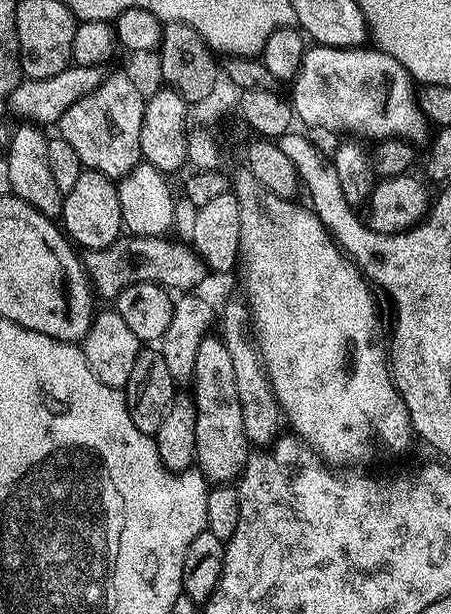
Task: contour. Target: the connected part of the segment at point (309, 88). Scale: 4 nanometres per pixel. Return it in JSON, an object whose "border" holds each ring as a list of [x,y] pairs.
{"border":[[[313,45],[305,51],[292,87],[294,88],[292,94],[290,93],[290,101],[293,113],[299,121],[301,119],[312,128],[330,132],[337,131],[340,134],[348,134],[344,136],[355,136],[357,139],[401,138],[403,142],[411,144],[429,141],[430,121],[420,107],[417,83],[406,72],[406,68],[402,68],[402,64],[398,64],[398,60],[394,60],[394,56],[381,50],[354,46],[338,48],[337,46]]]}

